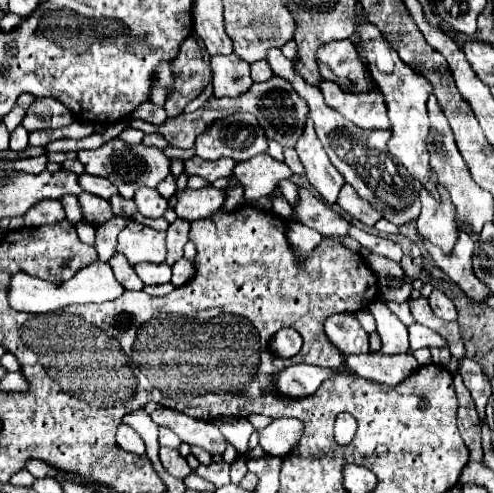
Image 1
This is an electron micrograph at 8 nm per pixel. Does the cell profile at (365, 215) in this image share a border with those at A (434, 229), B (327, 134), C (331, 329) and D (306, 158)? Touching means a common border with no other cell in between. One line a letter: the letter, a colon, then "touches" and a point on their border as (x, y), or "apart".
A: apart
B: touches (364, 198)
C: apart
D: touches (339, 190)

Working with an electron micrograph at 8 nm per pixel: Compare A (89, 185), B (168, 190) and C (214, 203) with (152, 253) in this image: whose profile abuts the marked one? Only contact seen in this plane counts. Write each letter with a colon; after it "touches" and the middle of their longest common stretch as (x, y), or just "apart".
A: apart
B: apart
C: apart

